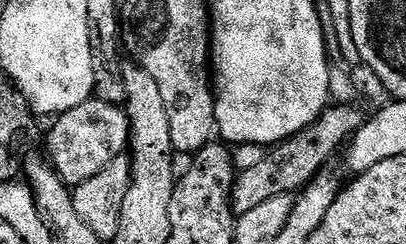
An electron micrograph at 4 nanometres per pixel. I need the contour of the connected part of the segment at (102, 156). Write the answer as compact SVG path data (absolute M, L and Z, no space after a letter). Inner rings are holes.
M91 99L72 107L72 111L61 114L54 123L50 129L50 138L46 141L50 148L48 160L62 176L62 180L71 187L92 179L92 175L104 171L104 167L108 167L112 159L127 152L130 120L126 118L125 108Z

